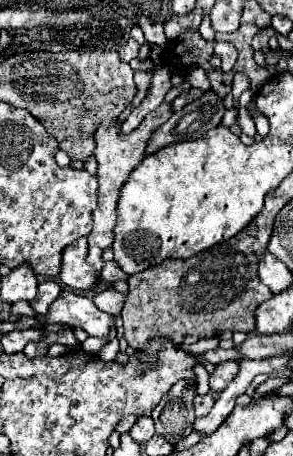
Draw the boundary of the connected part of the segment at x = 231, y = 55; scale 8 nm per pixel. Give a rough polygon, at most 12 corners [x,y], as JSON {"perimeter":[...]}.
{"perimeter":[[216,42],[214,54],[221,58],[221,68],[229,72],[238,57],[231,43]]}

